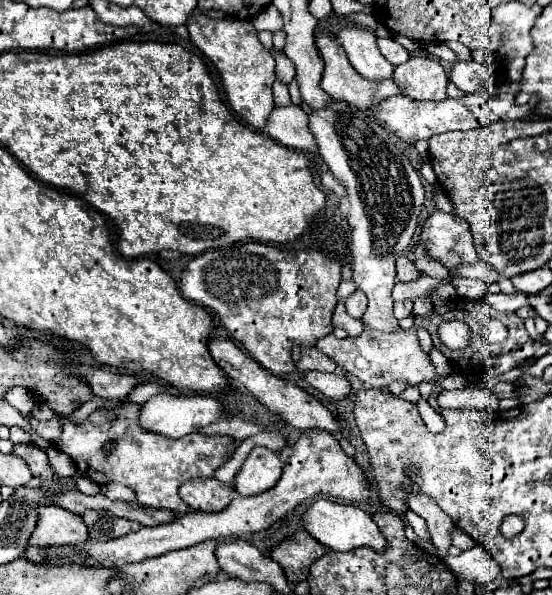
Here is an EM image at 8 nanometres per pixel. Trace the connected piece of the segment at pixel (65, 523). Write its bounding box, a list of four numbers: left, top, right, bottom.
[30,505,88,546]

